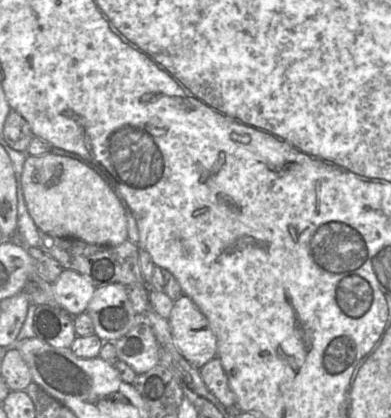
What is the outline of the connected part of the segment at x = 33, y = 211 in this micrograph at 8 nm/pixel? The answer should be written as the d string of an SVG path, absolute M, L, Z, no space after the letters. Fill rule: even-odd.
M53 153L28 155L22 188L29 214L41 232L107 246L117 246L128 239L127 218L114 182L91 161Z

